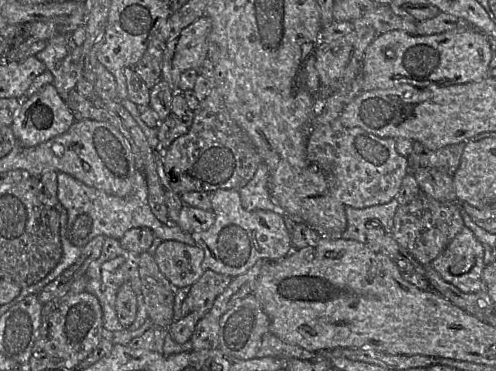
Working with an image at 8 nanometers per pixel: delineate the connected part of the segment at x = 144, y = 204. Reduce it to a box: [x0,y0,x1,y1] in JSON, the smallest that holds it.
[57,171,197,248]

